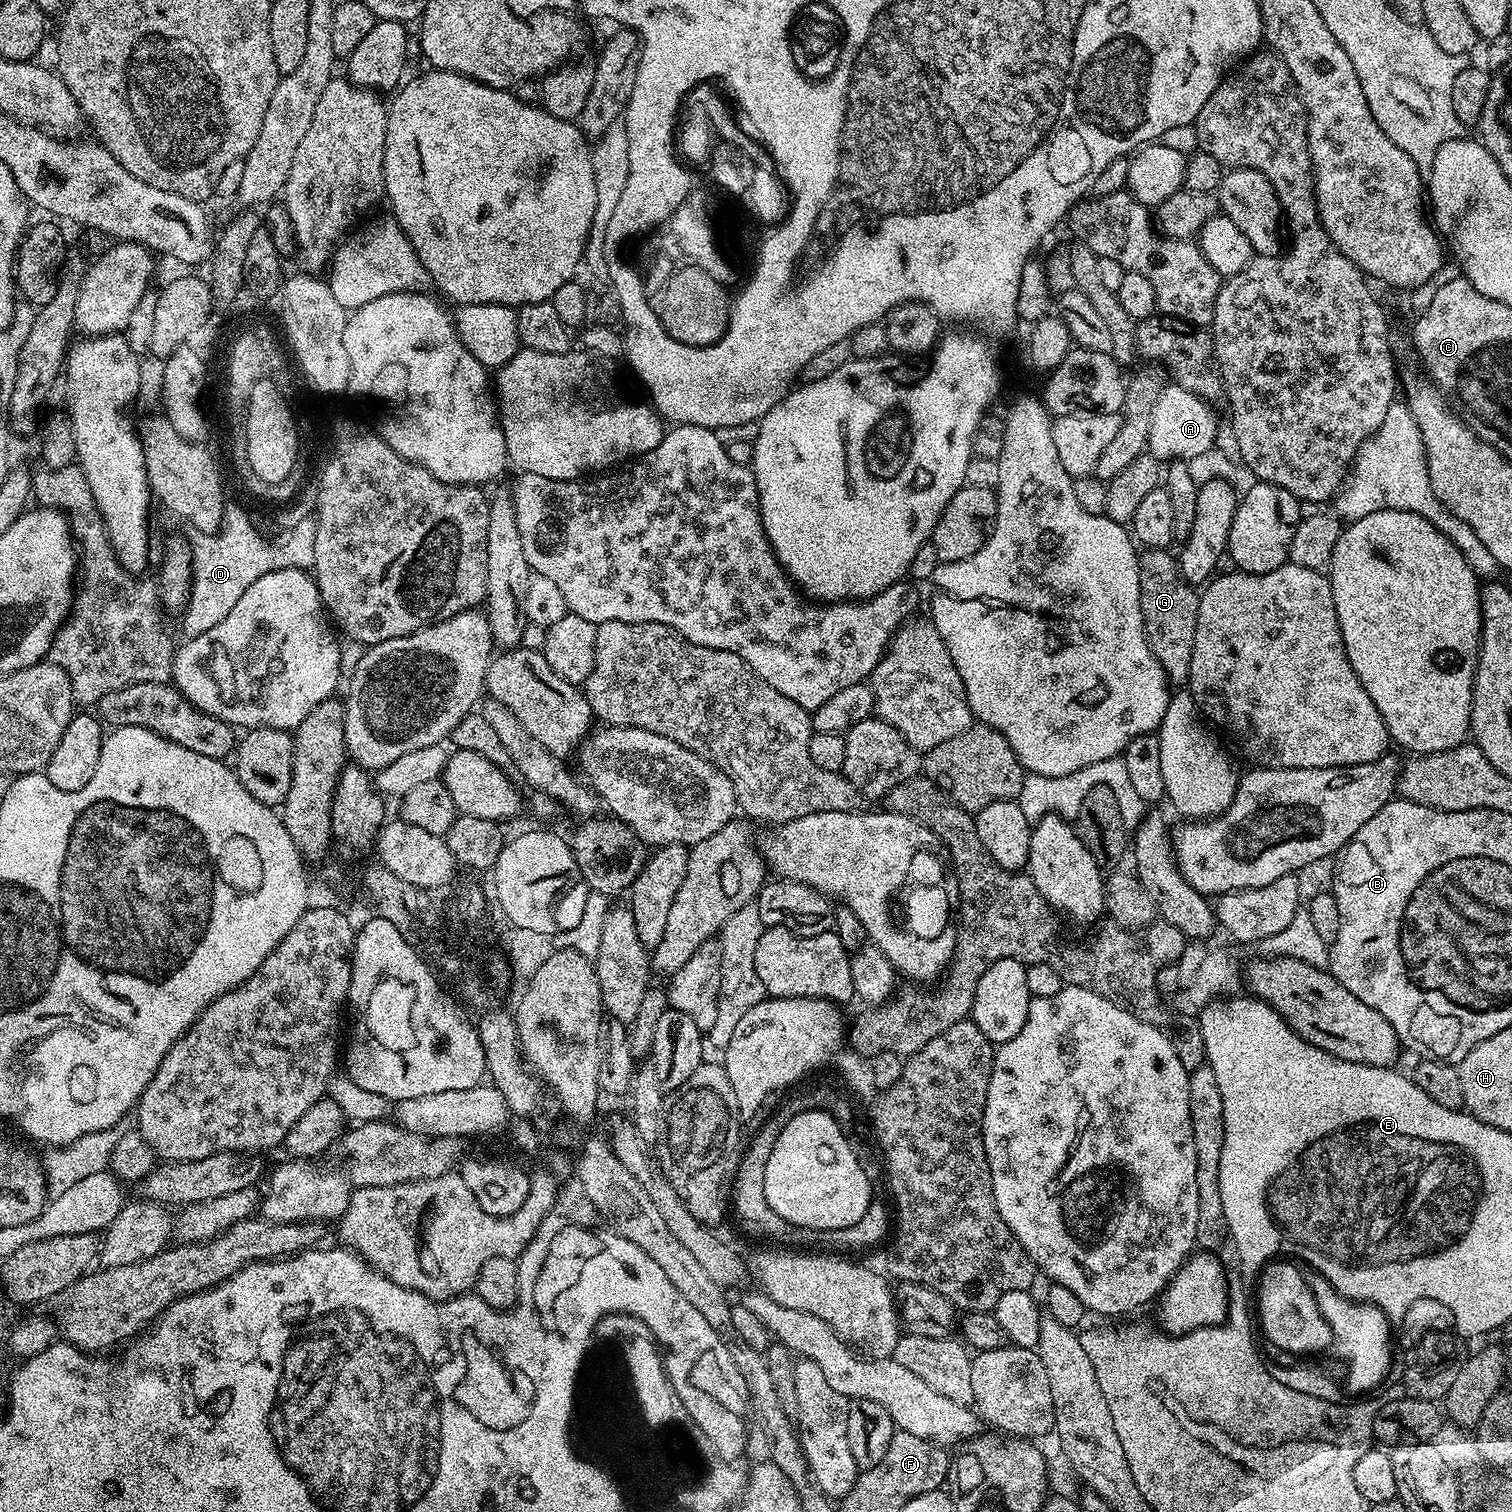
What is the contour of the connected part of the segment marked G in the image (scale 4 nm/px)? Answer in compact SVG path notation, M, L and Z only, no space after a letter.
M1149 548L1139 553L1140 557L1140 605L1144 619L1144 633L1154 658L1162 666L1169 681L1176 686L1187 685L1190 674L1190 658L1194 654L1194 630L1198 630L1198 606L1200 592L1189 584L1180 573L1180 561L1167 548Z

